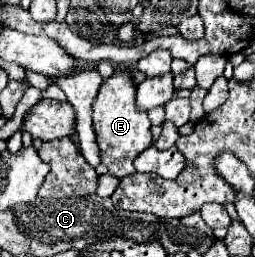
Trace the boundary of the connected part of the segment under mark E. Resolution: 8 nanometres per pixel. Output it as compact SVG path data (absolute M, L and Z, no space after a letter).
M119 70L101 84L99 94L93 102L93 128L97 144L101 148L101 164L109 168L109 174L119 180L135 174L133 160L153 144L153 136L147 114L135 110L135 84L131 82L129 72Z

